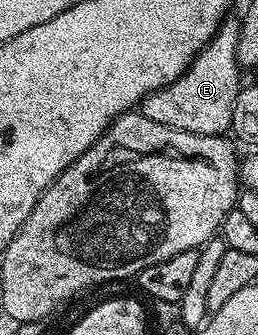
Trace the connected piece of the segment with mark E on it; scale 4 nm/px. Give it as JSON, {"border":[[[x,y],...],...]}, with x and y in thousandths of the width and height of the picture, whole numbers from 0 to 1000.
{"border":[[[884,51],[853,69],[833,104],[787,137],[787,152],[686,230],[686,242],[659,248],[651,260],[632,260],[570,287],[547,310],[547,337],[578,349],[578,361],[609,361],[609,373],[655,373],[655,385],[702,385],[717,397],[752,403],[860,403],[891,394],[895,364],[903,361],[903,310],[919,301],[919,278],[934,257],[926,221],[934,203],[919,170],[919,122],[926,119],[930,60],[907,51]]]}

